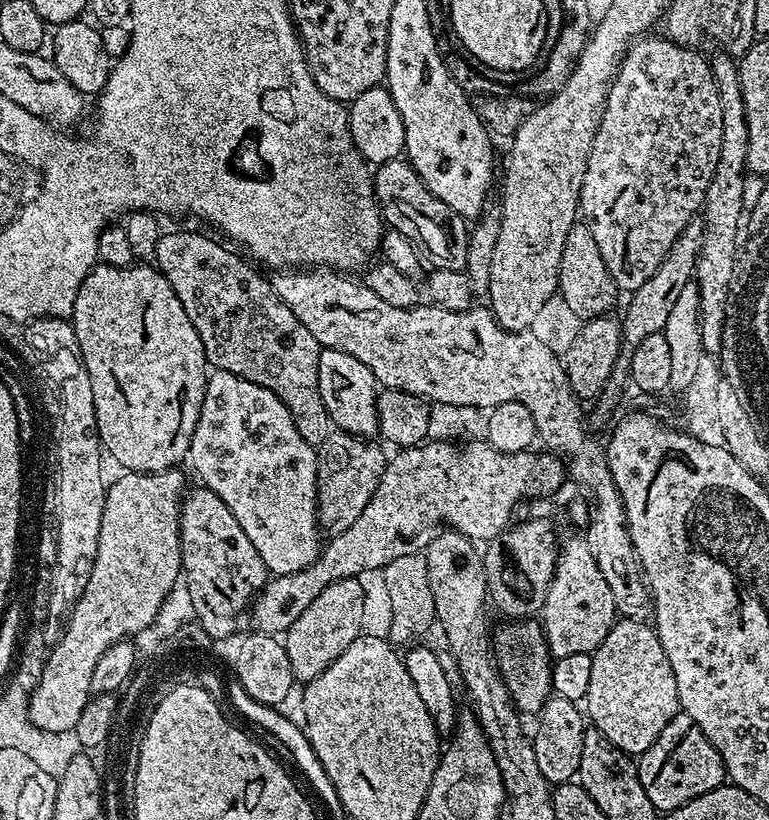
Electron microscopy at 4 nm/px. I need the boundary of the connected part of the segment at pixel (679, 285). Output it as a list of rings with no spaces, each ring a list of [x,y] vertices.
[[[692,219],[678,234],[678,238],[674,242],[670,254],[662,262],[662,266],[658,266],[658,270],[654,270],[654,274],[650,278],[646,278],[646,282],[642,282],[642,286],[638,286],[636,292],[631,293],[629,300],[632,301],[629,302],[624,316],[622,315],[622,340],[629,349],[635,349],[650,334],[663,332],[666,326],[666,320],[672,313],[677,299],[681,297],[682,290],[685,289],[687,284],[693,283],[696,274],[696,261],[700,258],[702,242],[704,241],[704,227],[705,225],[699,219]]]

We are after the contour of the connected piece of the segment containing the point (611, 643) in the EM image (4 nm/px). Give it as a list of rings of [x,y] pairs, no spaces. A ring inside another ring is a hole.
[[[621,619],[594,653],[594,678],[586,701],[591,727],[613,748],[637,758],[659,742],[660,735],[681,712],[678,678],[655,627],[648,622]]]

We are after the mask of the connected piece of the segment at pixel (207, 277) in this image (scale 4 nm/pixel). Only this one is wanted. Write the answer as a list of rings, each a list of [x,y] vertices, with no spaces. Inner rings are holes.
[[[168,232],[161,235],[156,251],[155,263],[165,278],[174,286],[190,322],[202,338],[204,353],[209,365],[221,372],[229,372],[238,378],[246,378],[274,394],[292,412],[296,425],[306,442],[313,446],[323,446],[333,434],[334,425],[322,400],[322,390],[318,382],[321,346],[294,318],[290,306],[278,298],[272,288],[272,281],[256,268],[251,268],[240,256],[235,256],[228,248],[223,248],[216,240],[203,236],[200,232]]]

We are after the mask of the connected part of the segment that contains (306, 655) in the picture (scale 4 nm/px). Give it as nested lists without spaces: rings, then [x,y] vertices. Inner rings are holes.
[[[357,577],[328,584],[284,633],[282,643],[297,683],[307,684],[326,671],[362,634],[366,598]]]

